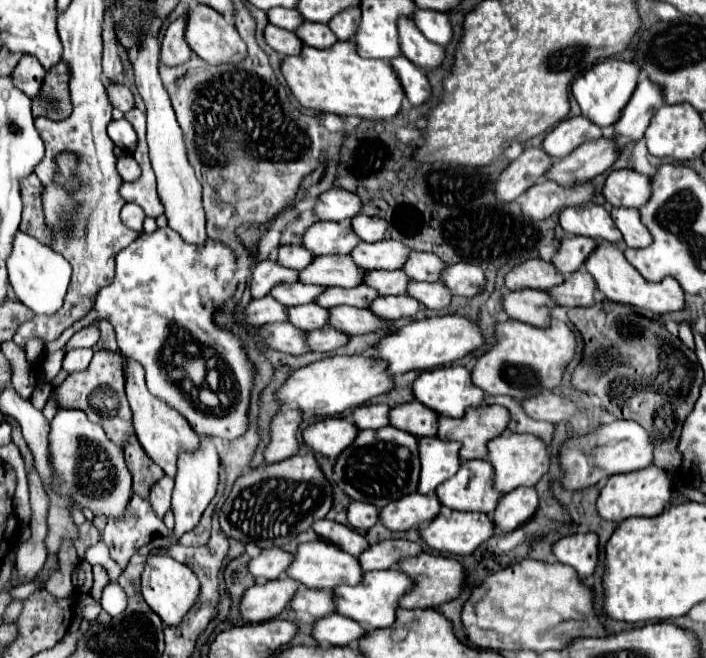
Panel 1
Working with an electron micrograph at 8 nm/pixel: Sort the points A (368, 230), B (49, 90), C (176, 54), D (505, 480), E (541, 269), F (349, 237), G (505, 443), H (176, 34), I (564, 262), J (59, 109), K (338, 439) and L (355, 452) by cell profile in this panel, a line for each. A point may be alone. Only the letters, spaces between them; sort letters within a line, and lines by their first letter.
A
B J
C H
D G
E
F
I
K
L

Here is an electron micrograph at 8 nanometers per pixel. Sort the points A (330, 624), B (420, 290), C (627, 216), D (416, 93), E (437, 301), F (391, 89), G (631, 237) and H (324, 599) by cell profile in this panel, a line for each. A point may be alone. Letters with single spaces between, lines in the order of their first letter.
A
B E
C G
D
F
H

